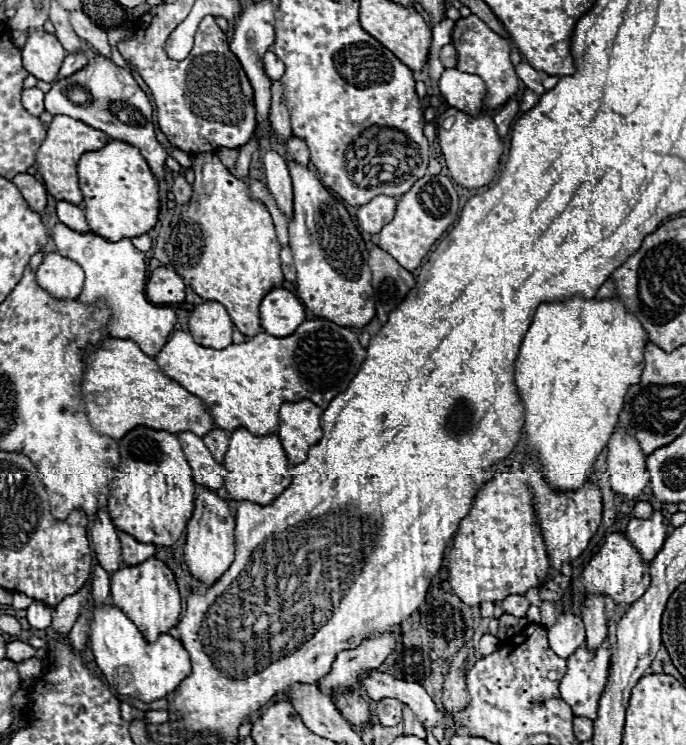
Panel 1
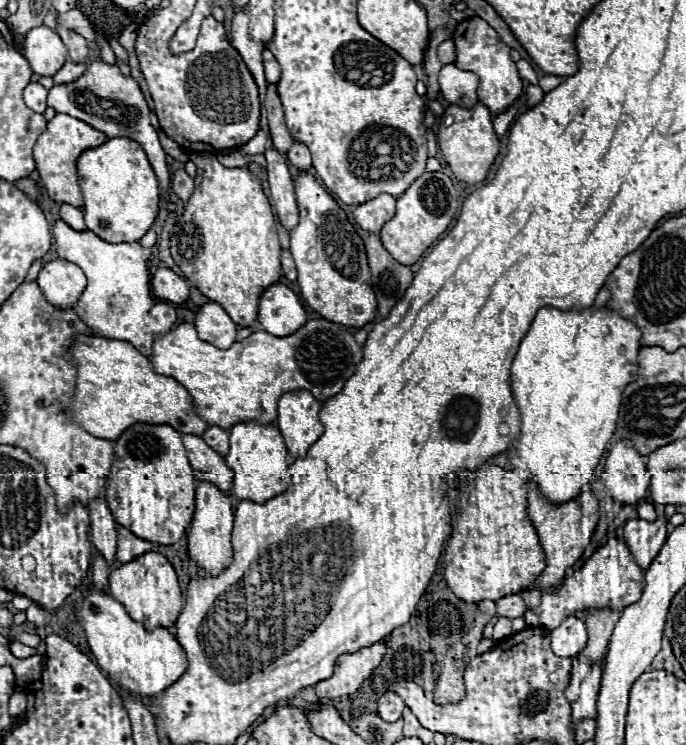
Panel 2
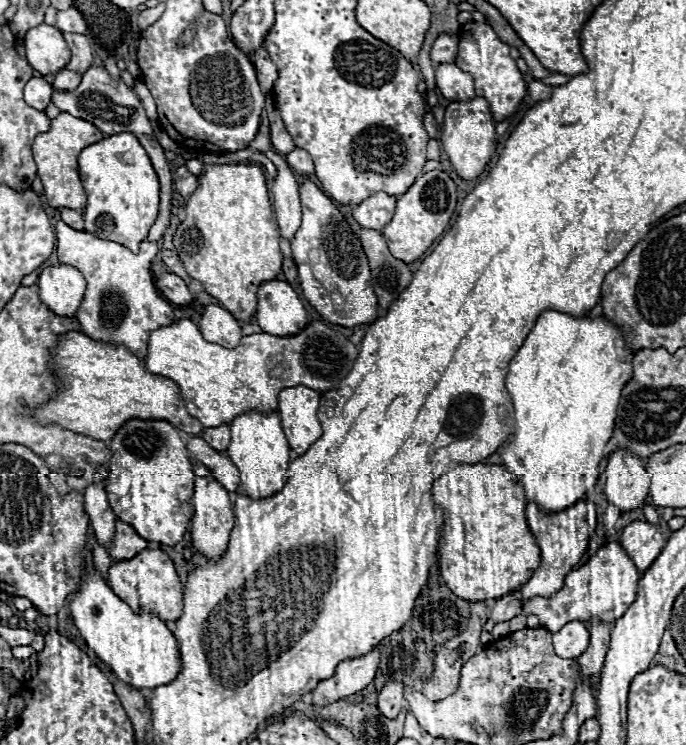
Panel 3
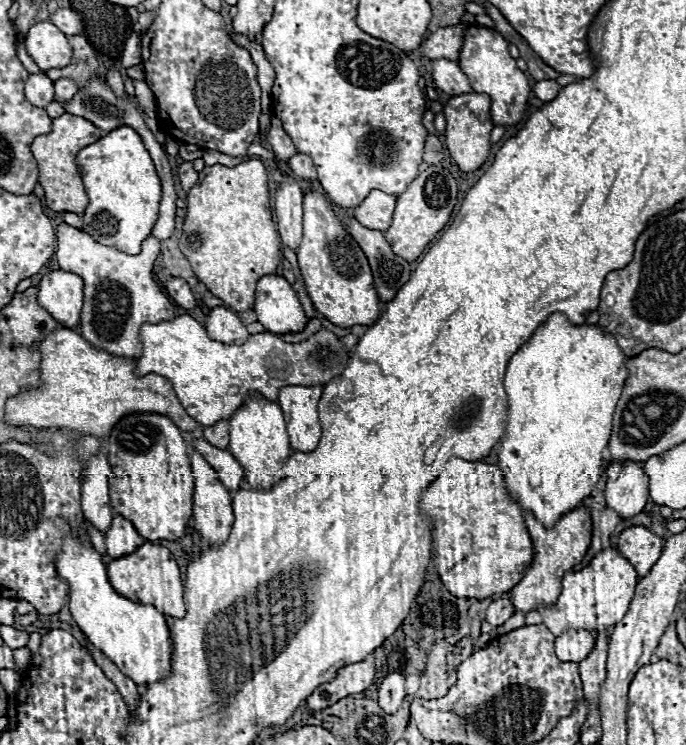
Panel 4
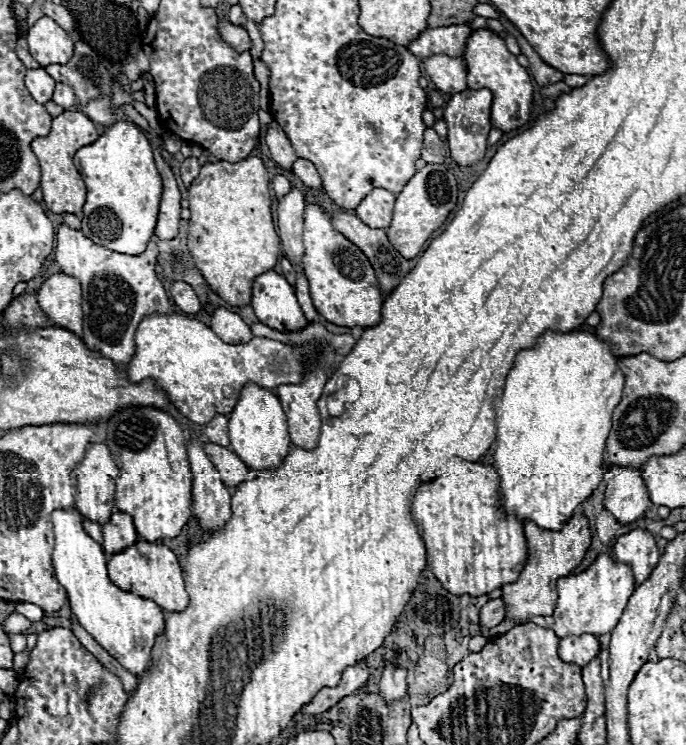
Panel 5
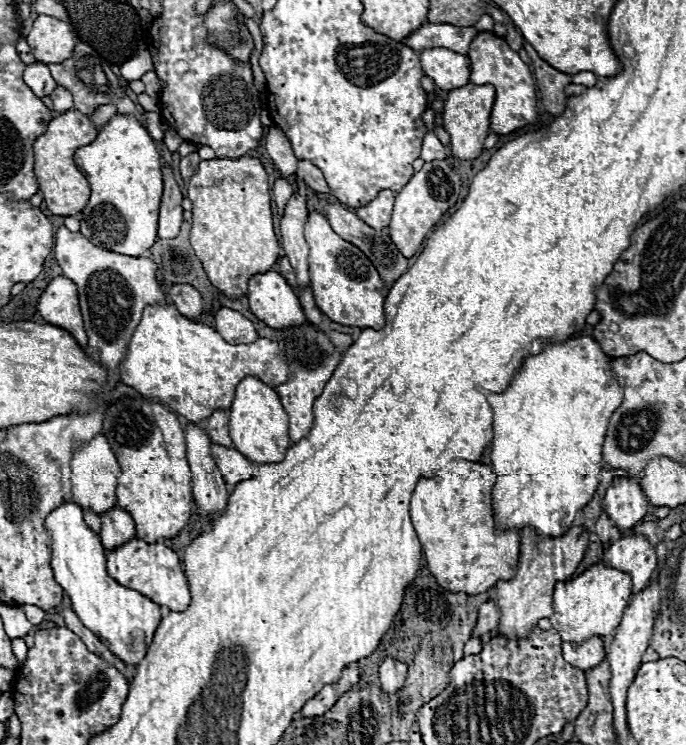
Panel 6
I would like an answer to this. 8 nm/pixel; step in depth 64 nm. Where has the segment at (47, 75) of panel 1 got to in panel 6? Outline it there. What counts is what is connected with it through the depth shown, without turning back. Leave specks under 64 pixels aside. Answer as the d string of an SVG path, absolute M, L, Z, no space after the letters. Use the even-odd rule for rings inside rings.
M40 14L32 26L32 32L26 36L36 60L46 64L62 64L74 52L76 38L70 26L54 16Z

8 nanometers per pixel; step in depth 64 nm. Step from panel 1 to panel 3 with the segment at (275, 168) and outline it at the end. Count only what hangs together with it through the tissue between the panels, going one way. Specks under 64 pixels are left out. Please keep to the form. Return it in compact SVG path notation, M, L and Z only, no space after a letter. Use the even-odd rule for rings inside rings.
M274 150L261 152L272 160L278 168L278 176L272 184L272 200L274 200L274 212L278 220L278 228L282 238L292 240L300 228L302 222L302 208L300 208L300 192L298 192L298 180L292 174L292 170L286 164L286 158L276 154Z

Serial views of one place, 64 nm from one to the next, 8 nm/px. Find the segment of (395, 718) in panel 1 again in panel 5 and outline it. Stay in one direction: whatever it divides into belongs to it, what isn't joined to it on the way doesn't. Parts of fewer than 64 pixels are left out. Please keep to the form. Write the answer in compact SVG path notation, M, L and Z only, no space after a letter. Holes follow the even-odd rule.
M386 666L380 676L380 694L386 704L400 700L406 694L406 668L400 666Z

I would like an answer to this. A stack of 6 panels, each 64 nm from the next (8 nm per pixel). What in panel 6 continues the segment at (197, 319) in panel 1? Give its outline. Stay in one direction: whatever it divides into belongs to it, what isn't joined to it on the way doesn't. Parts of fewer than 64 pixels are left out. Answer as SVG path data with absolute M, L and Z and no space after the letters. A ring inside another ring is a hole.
M220 308L216 314L216 330L230 344L250 344L258 338L254 324L236 310Z

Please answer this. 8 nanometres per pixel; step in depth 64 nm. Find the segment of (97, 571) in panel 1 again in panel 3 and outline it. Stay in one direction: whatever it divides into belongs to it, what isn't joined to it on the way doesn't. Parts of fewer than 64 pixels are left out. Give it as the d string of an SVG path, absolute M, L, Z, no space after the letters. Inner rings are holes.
M94 542L92 544L92 554L94 554L94 564L96 564L96 568L102 572L102 576L106 578L106 572L108 572L108 568L110 568L110 564L112 564L112 558L108 556L108 552L106 552L106 548L100 544L100 542Z

